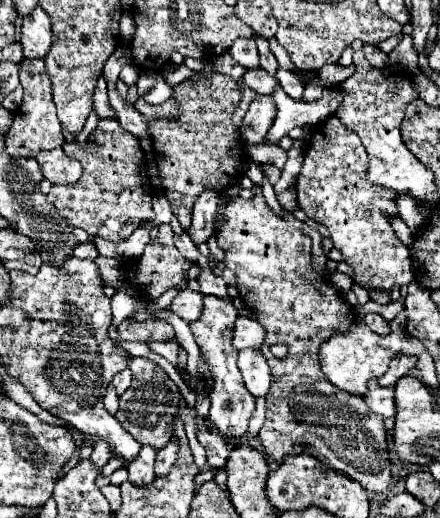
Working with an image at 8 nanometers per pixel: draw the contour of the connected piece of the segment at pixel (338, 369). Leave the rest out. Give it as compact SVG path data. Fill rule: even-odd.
M360 319L360 321L356 321L356 325L352 327L352 331L348 335L336 333L328 341L322 343L320 361L322 361L324 375L332 385L336 385L348 393L364 395L368 391L368 381L372 377L382 377L394 355L404 353L404 355L418 357L422 351L424 351L424 345L418 339L412 339L406 333L390 333L386 337L380 337L380 335L372 333L370 327Z

